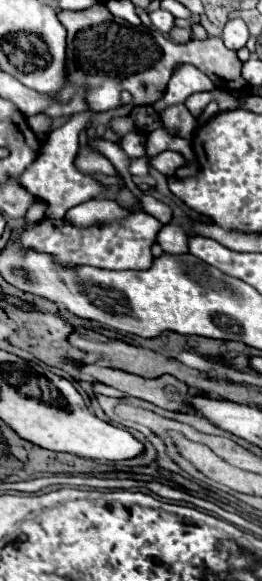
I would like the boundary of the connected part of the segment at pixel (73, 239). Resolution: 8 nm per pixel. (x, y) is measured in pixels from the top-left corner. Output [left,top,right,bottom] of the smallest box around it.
[20,211,162,269]

